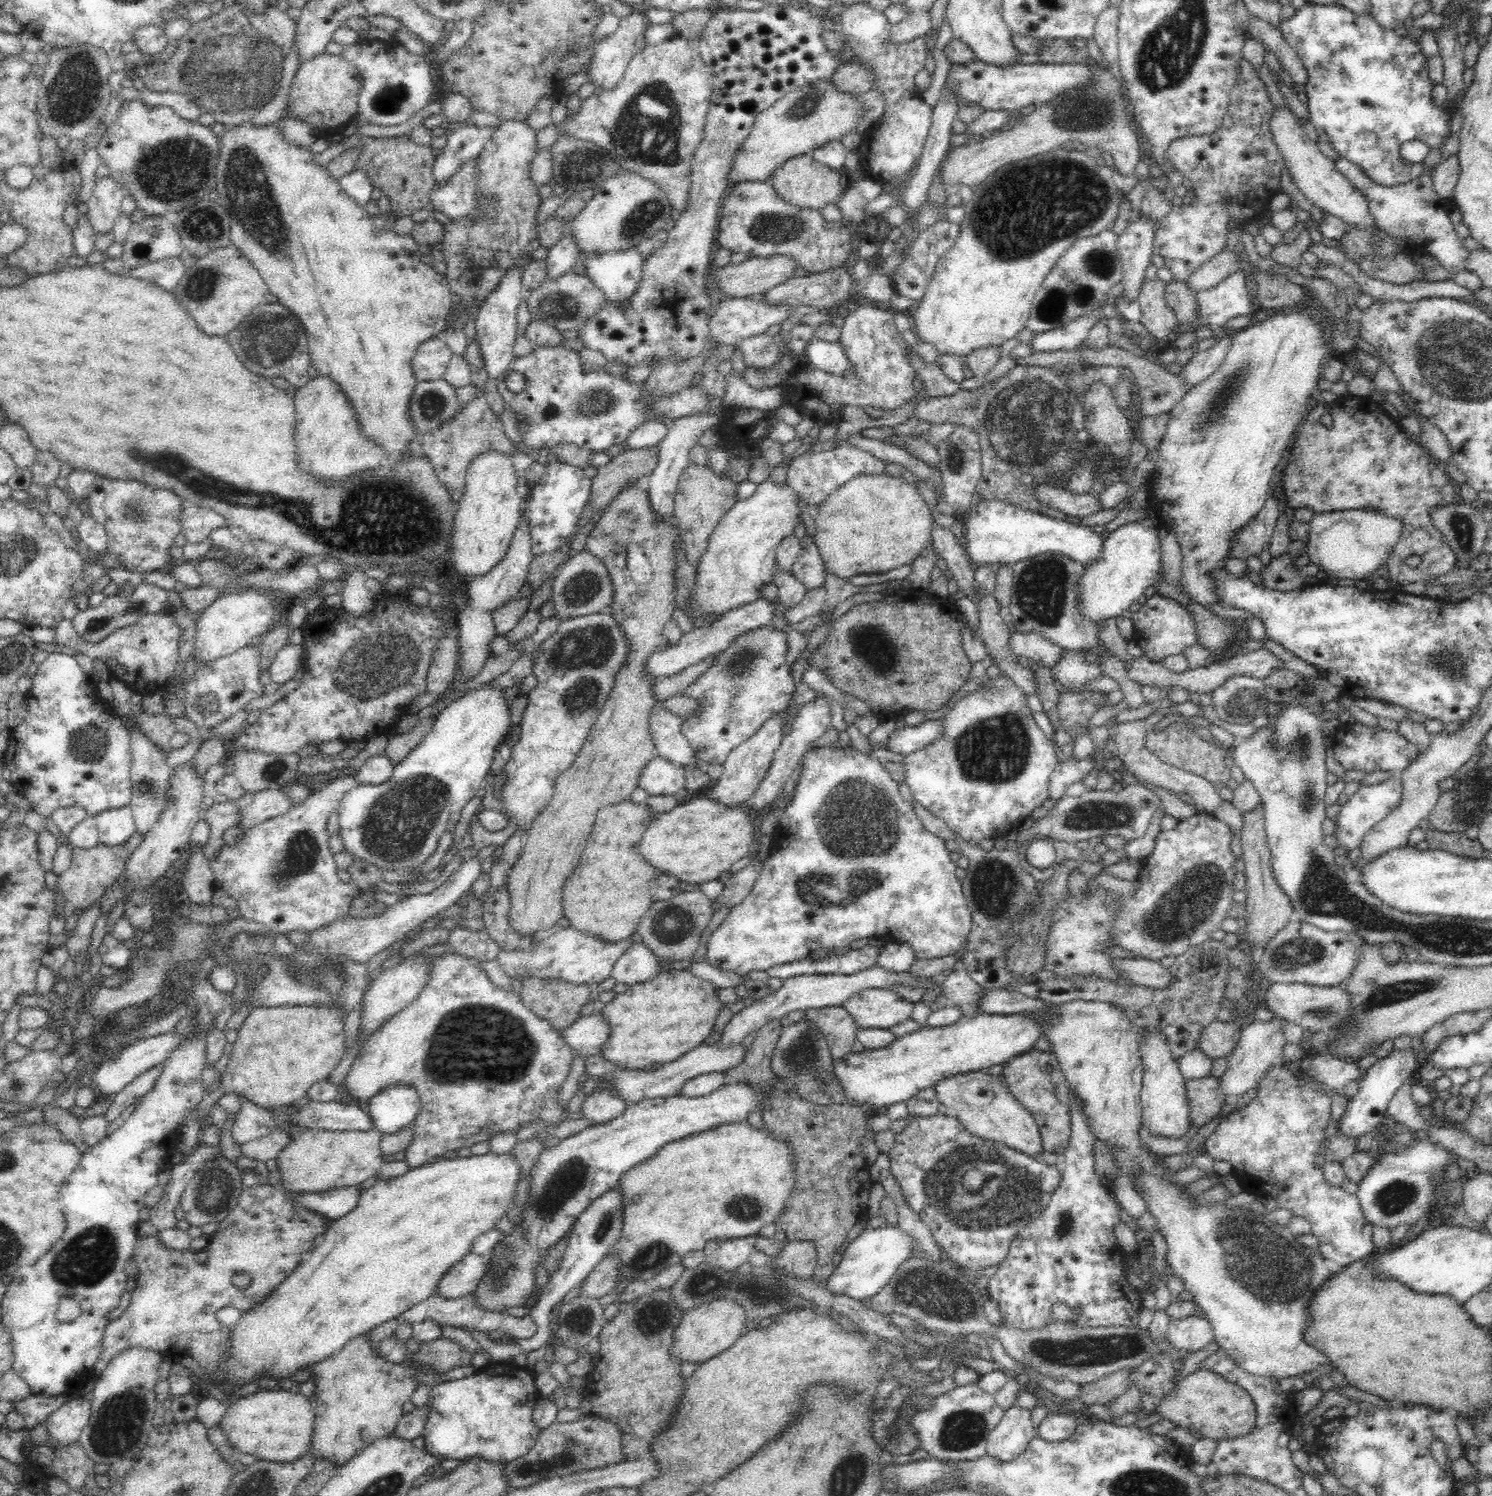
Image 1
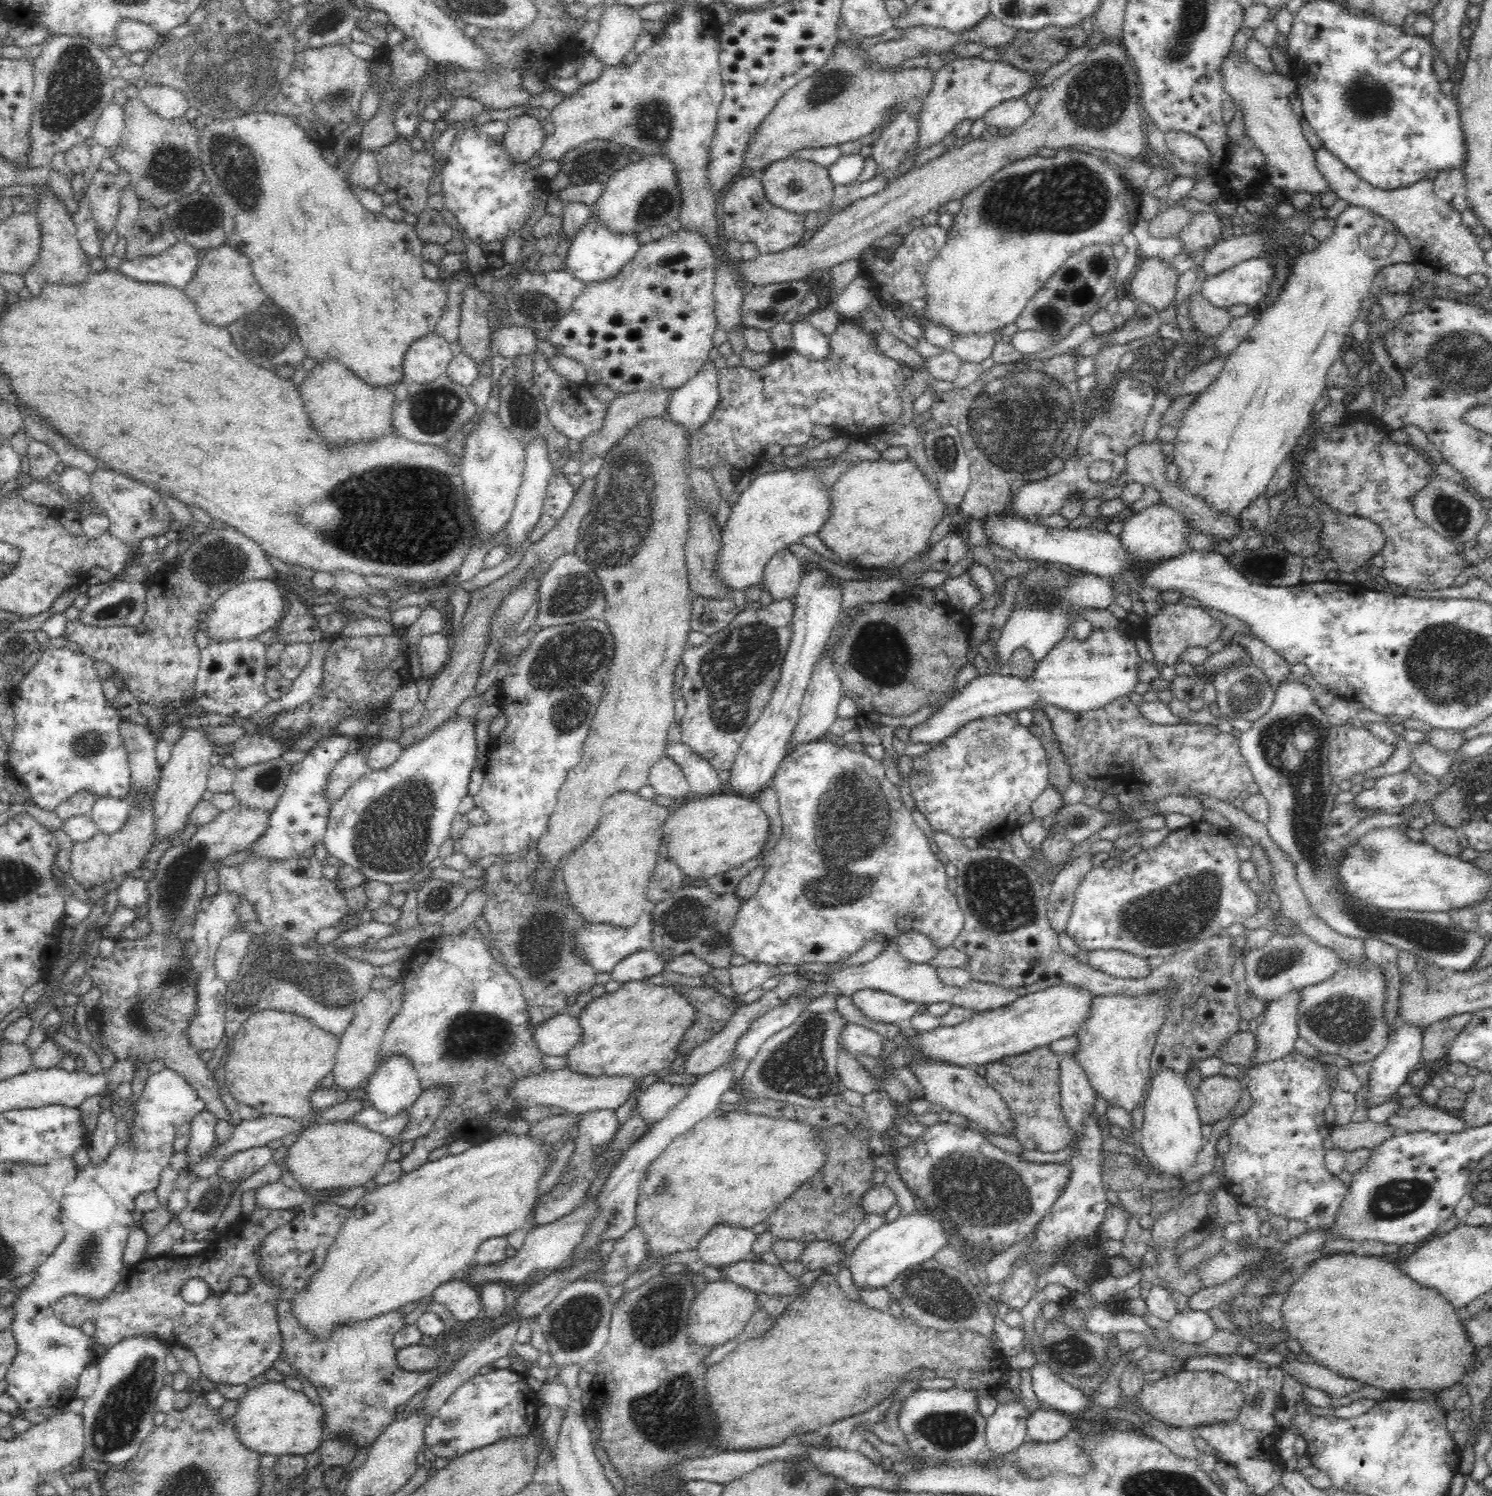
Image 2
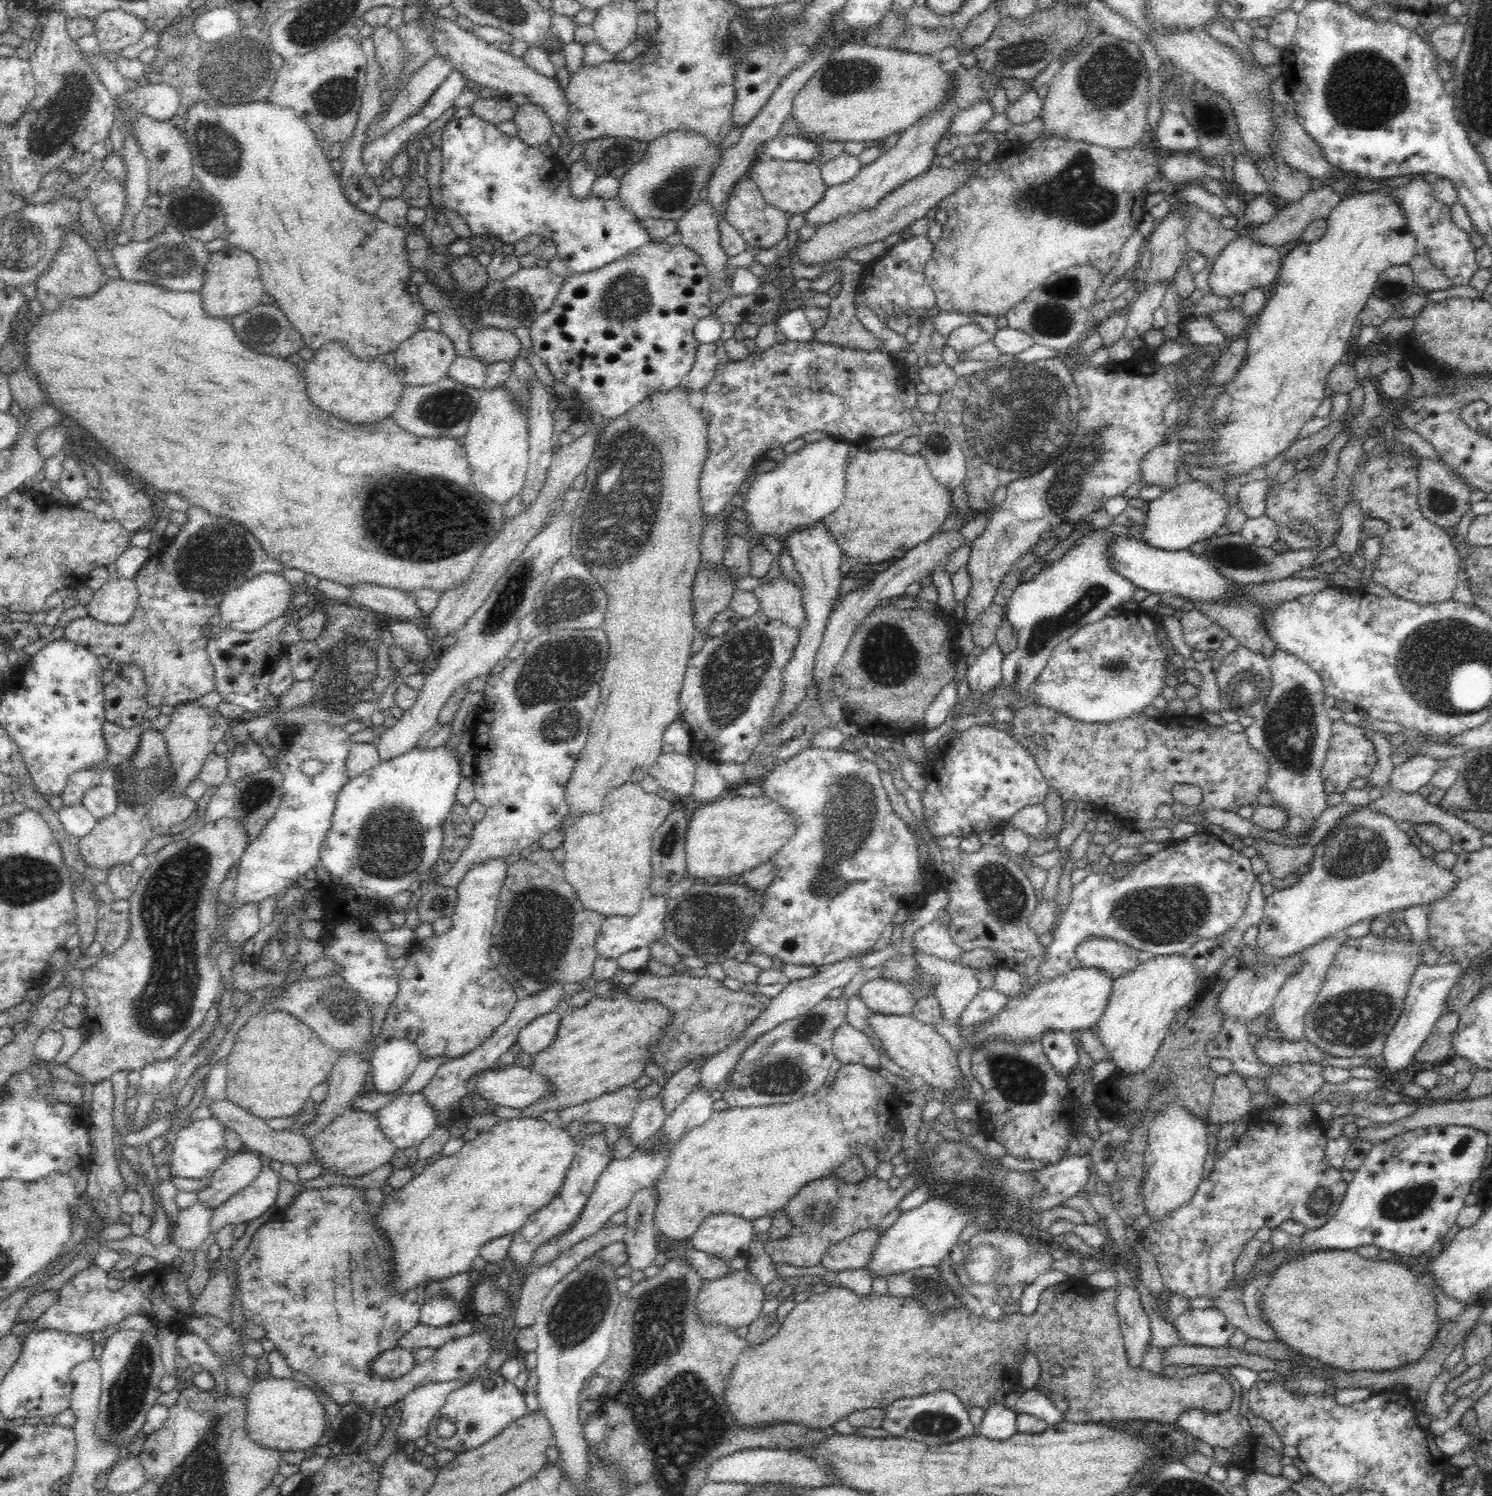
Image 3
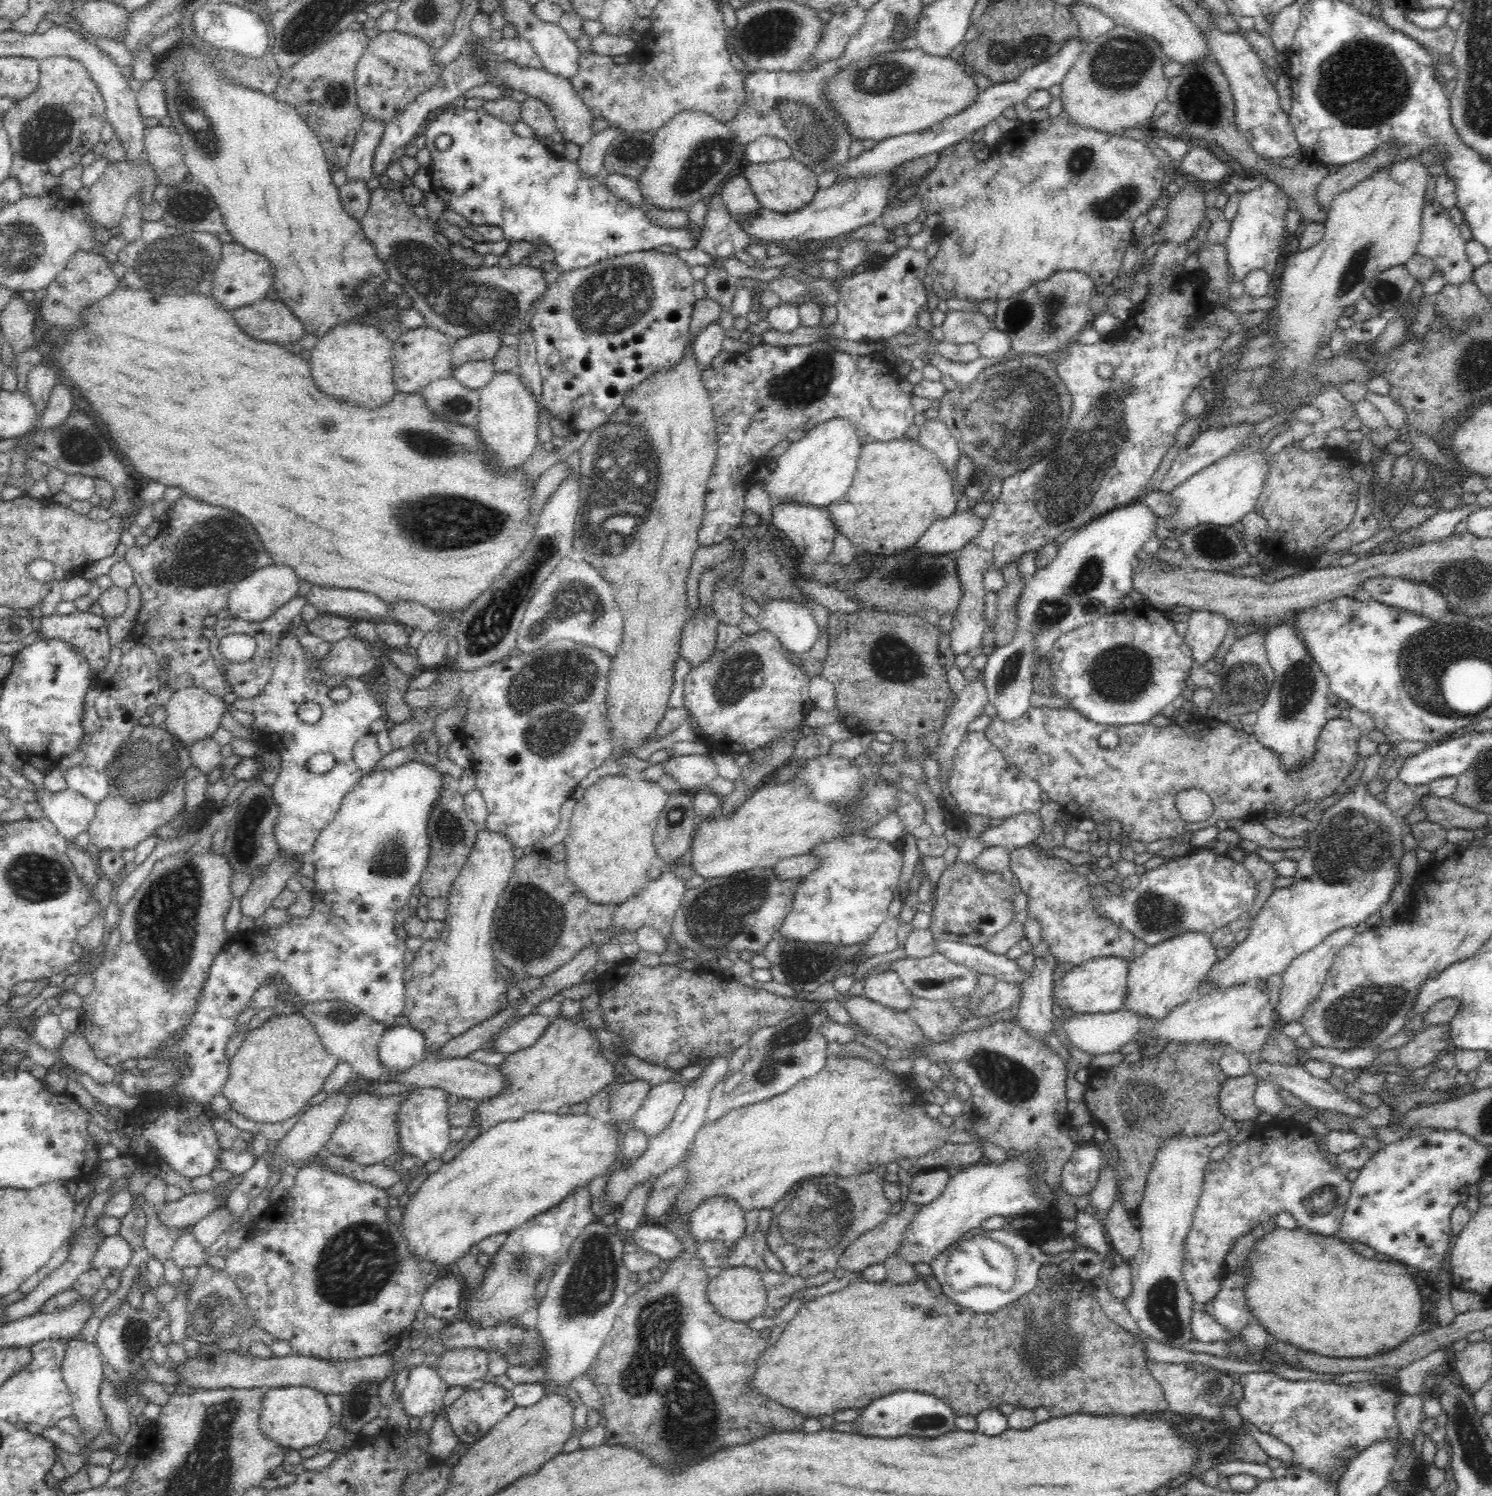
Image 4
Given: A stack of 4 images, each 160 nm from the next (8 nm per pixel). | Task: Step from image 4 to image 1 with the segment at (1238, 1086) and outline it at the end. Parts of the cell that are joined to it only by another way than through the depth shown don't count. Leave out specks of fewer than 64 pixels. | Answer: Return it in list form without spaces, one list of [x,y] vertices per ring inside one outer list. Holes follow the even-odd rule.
[[[1210,1075],[1187,1080],[1185,1085],[1192,1126],[1198,1128],[1220,1114],[1222,1106],[1226,1104],[1226,1096],[1221,1092],[1219,1077]]]

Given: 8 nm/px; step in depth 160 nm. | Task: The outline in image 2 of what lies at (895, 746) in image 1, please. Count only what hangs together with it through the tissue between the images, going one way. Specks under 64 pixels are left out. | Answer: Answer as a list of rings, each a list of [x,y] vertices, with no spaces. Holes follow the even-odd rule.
[[[1122,619],[1117,627],[1093,628],[1084,640],[1066,635],[1050,649],[1028,677],[983,672],[924,722],[909,729],[909,742],[941,743],[970,721],[1031,709],[1036,703],[1083,713],[1098,710],[1116,699],[1129,698],[1140,682],[1139,671],[1144,659],[1138,654],[1136,639],[1142,634],[1136,635],[1126,619]]]

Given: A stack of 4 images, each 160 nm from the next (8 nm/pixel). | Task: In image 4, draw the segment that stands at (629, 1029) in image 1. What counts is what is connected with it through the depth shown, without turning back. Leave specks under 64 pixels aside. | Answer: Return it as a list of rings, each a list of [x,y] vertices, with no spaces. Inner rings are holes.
[[[564,1017],[552,1019],[534,1044],[506,1055],[504,1062],[498,1065],[503,1075],[502,1079],[504,1079],[502,1092],[498,1092],[498,1096],[490,1096],[486,1100],[478,1101],[478,1106],[472,1112],[472,1126],[482,1132],[482,1130],[493,1127],[505,1120],[518,1120],[526,1112],[557,1112],[561,1106],[572,1106],[572,1104],[578,1104],[578,1102],[588,1101],[601,1088],[612,1084],[614,1082],[614,1071],[619,1070],[619,1067],[616,1064],[610,1064],[600,1054],[598,1051],[600,1041],[596,1038],[594,1032],[586,1029],[586,1025],[574,1024],[571,1021],[566,1021]]]

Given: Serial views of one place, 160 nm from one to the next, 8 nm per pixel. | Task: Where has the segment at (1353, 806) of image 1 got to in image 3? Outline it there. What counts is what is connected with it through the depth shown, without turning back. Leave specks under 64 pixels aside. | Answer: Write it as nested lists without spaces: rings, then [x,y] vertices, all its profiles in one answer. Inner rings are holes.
[[[1423,754],[1409,757],[1408,760],[1393,768],[1390,778],[1392,789],[1407,794],[1418,793],[1419,788],[1427,785],[1438,770],[1444,767],[1457,767],[1460,756],[1434,758]]]

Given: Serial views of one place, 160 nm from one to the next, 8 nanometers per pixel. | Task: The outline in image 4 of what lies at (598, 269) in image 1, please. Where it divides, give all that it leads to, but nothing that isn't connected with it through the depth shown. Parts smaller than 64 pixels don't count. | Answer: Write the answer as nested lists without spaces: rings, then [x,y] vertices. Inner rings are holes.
[[[450,105],[428,122],[423,135],[424,148],[430,151],[430,164],[426,167],[431,178],[429,191],[440,197],[446,208],[461,214],[468,222],[476,226],[499,226],[503,230],[503,238],[510,243],[526,241],[548,245],[554,251],[554,261],[560,272],[664,245],[682,250],[697,246],[698,239],[689,226],[664,228],[654,224],[640,207],[614,196],[605,185],[604,176],[584,176],[577,162],[558,156],[537,138],[518,136],[513,125],[491,116],[483,108]],[[440,135],[451,137],[451,144],[444,151],[434,143]]]

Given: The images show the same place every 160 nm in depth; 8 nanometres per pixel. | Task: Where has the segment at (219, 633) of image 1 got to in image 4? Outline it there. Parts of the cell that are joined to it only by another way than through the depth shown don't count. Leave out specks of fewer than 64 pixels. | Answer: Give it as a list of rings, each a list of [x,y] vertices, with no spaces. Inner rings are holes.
[[[268,564],[264,568],[254,570],[252,574],[245,576],[228,593],[226,609],[229,616],[245,618],[246,620],[264,620],[270,616],[278,607],[281,607],[290,598],[294,598],[299,592],[301,580],[293,568],[280,564]]]

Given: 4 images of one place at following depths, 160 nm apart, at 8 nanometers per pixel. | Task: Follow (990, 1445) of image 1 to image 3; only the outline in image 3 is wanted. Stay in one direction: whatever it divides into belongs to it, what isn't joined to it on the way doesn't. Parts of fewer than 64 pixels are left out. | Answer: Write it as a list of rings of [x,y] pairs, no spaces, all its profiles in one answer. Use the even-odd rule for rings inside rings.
[[[1004,1404],[986,1408],[976,1434],[992,1440],[1006,1440],[1016,1432],[1017,1412],[1008,1410]]]

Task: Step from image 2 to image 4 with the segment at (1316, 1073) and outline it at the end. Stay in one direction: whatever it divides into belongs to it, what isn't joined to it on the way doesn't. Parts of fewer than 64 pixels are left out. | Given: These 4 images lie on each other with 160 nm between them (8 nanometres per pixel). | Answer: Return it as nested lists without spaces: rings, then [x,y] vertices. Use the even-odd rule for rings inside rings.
[[[1295,1124],[1284,1134],[1285,1137],[1279,1139],[1263,1138],[1255,1134],[1246,1141],[1234,1145],[1221,1160],[1206,1164],[1202,1192],[1183,1250],[1183,1258],[1186,1261],[1184,1281],[1188,1284],[1190,1295],[1196,1303],[1205,1304],[1219,1294],[1221,1283],[1227,1274],[1226,1254],[1235,1240],[1250,1233],[1256,1224],[1275,1216],[1276,1212],[1291,1212],[1300,1228],[1323,1236],[1336,1236],[1337,1230],[1341,1227],[1351,1193],[1351,1181],[1346,1178],[1344,1171],[1332,1166],[1322,1155],[1306,1125]]]

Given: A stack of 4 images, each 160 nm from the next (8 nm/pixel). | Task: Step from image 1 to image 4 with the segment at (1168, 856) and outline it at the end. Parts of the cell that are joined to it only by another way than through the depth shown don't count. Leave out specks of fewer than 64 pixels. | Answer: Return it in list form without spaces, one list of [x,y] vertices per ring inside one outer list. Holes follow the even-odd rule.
[[[1192,848],[1186,856],[1178,860],[1168,860],[1156,870],[1146,870],[1141,874],[1141,880],[1135,889],[1122,889],[1121,895],[1102,895],[1093,898],[1097,912],[1114,921],[1118,927],[1132,933],[1137,941],[1142,940],[1148,946],[1154,946],[1162,940],[1178,937],[1187,931],[1200,931],[1210,935],[1214,930],[1237,920],[1243,912],[1250,910],[1257,895],[1256,881],[1240,862],[1234,862],[1227,855],[1216,856],[1214,852]],[[1047,953],[1044,958],[1035,959],[1029,980],[1021,984],[1023,997],[1016,1017],[1019,1024],[1036,1040],[1052,1034],[1052,974],[1059,962]]]

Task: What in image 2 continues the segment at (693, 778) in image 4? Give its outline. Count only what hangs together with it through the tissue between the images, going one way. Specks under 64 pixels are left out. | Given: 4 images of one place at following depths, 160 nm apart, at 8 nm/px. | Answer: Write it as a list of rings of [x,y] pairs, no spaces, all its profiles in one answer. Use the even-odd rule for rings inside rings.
[[[663,755],[649,771],[648,783],[654,786],[656,795],[666,800],[687,800],[691,796],[686,775],[671,756]]]

